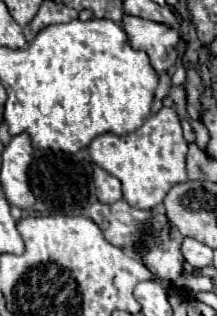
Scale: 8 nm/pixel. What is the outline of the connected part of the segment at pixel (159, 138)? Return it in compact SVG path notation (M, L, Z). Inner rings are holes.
M161 108L157 114L149 116L141 128L131 134L117 136L117 134L103 134L97 136L89 144L91 160L121 180L123 184L123 198L129 206L137 210L153 210L157 208L165 194L179 182L187 180L185 172L185 156L187 156L187 142L181 132L179 116L173 108Z

